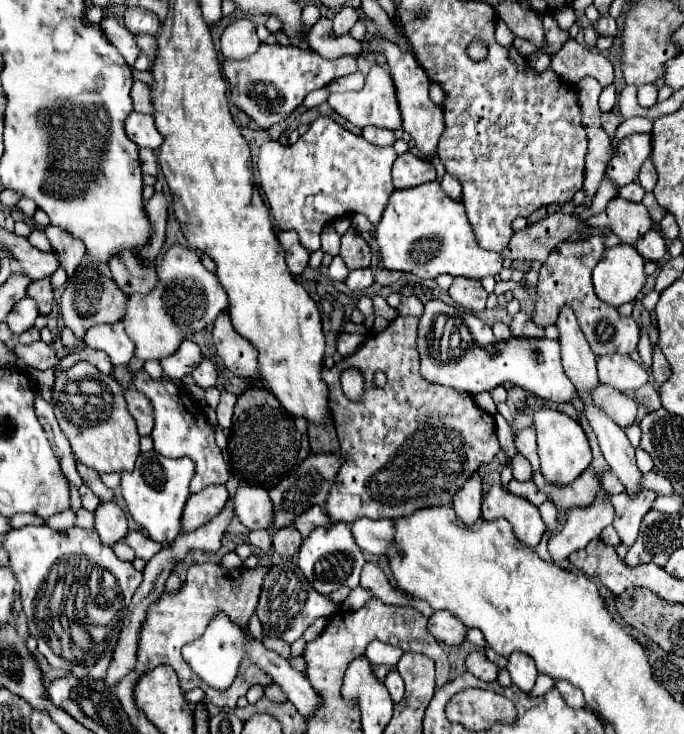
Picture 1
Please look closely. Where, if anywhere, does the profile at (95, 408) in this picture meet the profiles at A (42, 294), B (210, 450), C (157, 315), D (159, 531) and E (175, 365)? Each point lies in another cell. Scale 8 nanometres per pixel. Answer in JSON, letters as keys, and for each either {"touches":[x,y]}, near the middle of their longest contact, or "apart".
{"A":"apart","B":{"touches":[117,380]},"C":"apart","D":{"touches":[134,465]},"E":"apart"}

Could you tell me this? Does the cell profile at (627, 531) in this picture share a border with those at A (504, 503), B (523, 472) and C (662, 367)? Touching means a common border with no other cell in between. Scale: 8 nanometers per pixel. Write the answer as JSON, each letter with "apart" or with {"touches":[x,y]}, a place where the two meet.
{"A":"apart","B":"apart","C":"apart"}

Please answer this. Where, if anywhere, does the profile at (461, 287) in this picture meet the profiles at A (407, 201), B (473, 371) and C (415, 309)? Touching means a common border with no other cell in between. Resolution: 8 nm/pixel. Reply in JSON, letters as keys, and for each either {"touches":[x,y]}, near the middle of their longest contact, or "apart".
{"A":{"touches":[467,277]},"B":{"touches":[468,310]},"C":"apart"}

